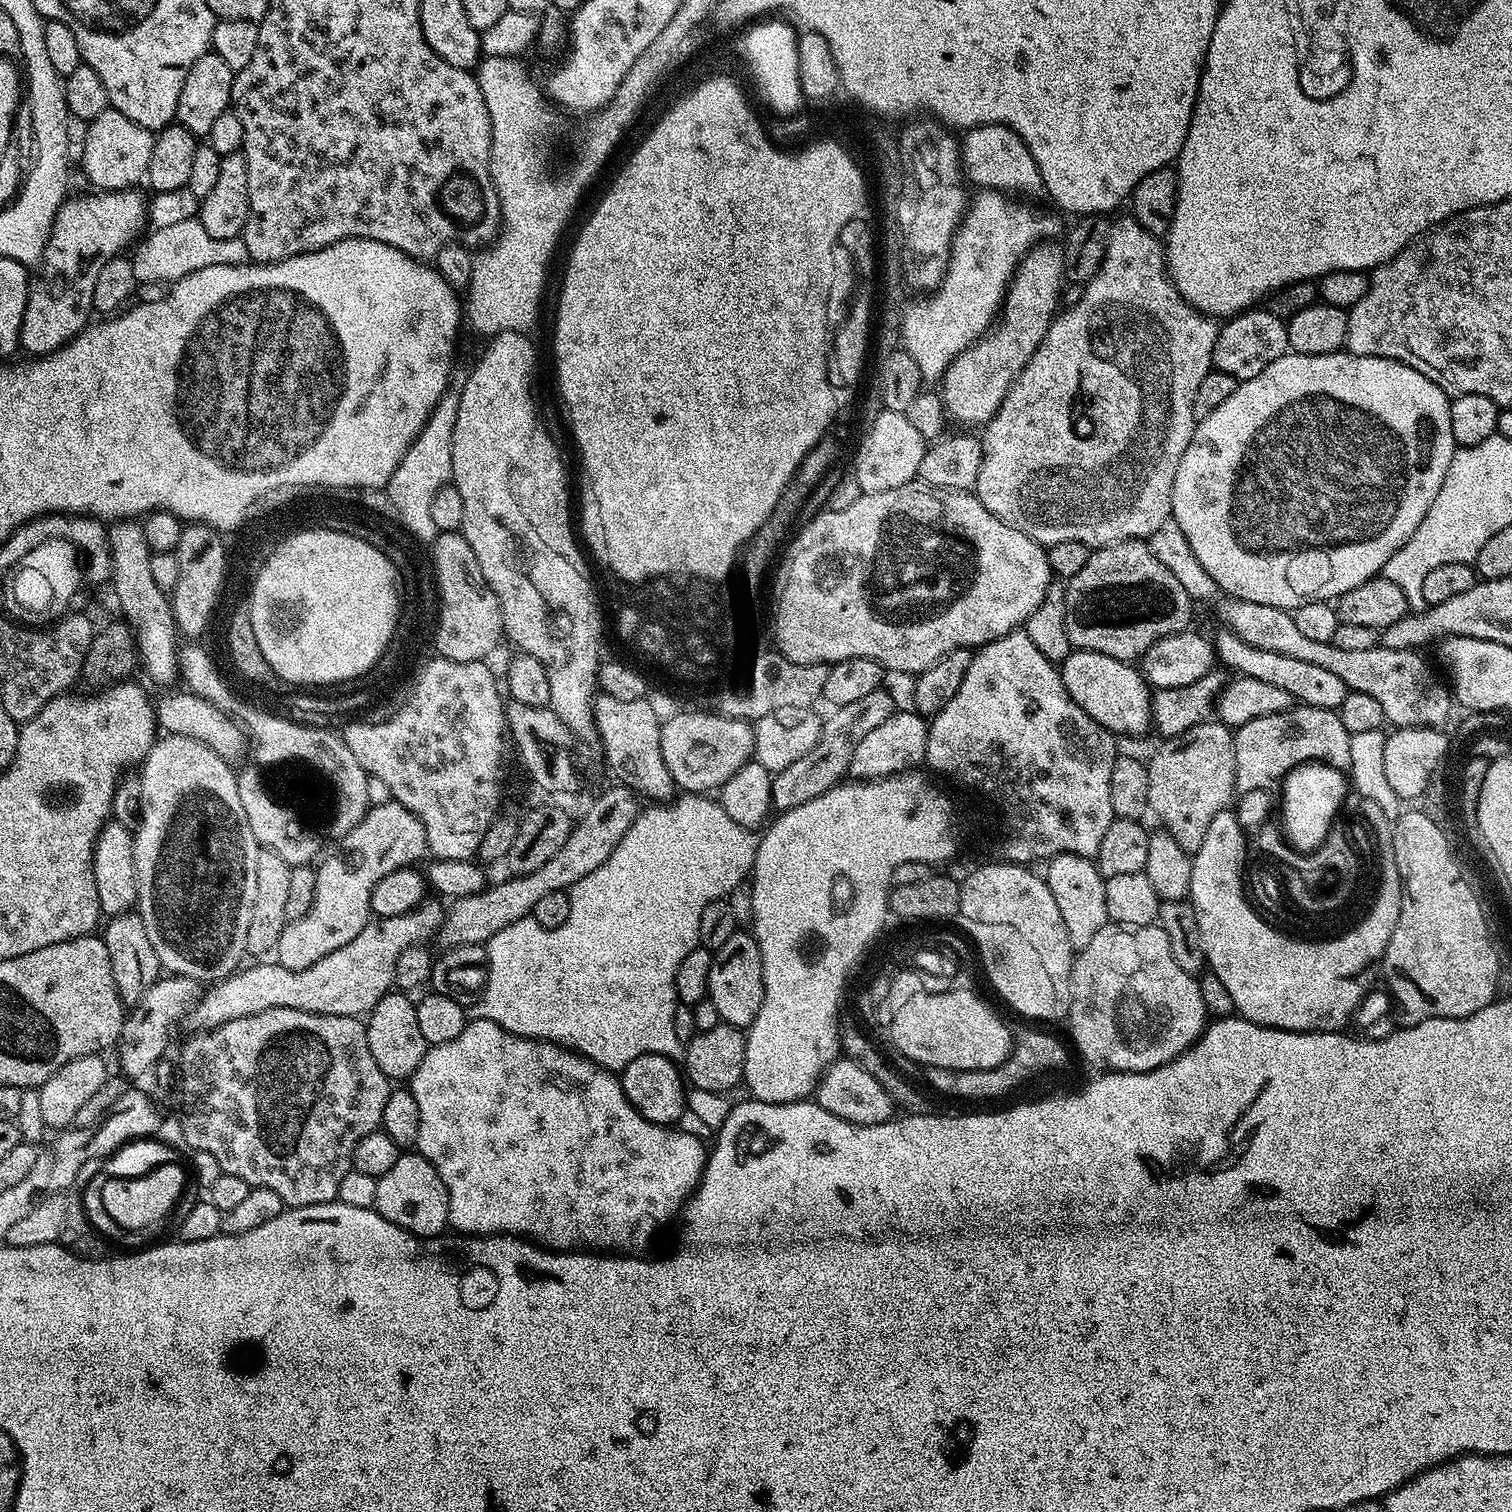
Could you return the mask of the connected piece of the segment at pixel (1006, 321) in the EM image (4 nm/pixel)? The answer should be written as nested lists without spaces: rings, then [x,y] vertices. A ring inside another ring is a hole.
[[[1041,242],[1026,253],[1004,293],[1002,311],[994,326],[975,344],[962,350],[962,354],[958,354],[958,358],[954,358],[954,362],[950,362],[944,371],[944,409],[953,421],[983,426],[992,420],[1010,386],[1028,365],[1034,350],[1038,350],[1046,330],[1052,325],[1053,317],[1058,312],[1056,303],[1060,300],[1060,287],[1066,284],[1063,247],[1052,243],[1056,242]]]

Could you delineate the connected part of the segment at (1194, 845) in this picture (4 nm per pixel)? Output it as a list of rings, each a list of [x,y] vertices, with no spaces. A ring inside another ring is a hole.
[[[1213,718],[1205,724],[1194,726],[1177,736],[1169,736],[1164,745],[1147,761],[1150,774],[1149,809],[1160,815],[1163,831],[1171,834],[1174,842],[1182,846],[1189,854],[1194,854],[1202,846],[1206,838],[1206,830],[1210,830],[1210,822],[1219,812],[1225,811],[1236,792],[1236,738],[1233,729],[1221,724]]]

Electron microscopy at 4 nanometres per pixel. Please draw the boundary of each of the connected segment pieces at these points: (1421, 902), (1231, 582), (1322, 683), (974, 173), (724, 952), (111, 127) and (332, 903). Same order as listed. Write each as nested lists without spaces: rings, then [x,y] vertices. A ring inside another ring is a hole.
[[[1422,810],[1416,812],[1401,811],[1400,815],[1395,817],[1392,826],[1392,850],[1391,855],[1396,856],[1395,875],[1400,877],[1402,886],[1404,887],[1404,897],[1402,898],[1402,910],[1398,918],[1398,926],[1394,926],[1394,934],[1390,934],[1390,942],[1384,951],[1382,961],[1382,980],[1386,985],[1387,991],[1390,993],[1391,1003],[1394,1005],[1395,1023],[1400,1026],[1409,1024],[1421,1024],[1427,1020],[1434,1018],[1450,1018],[1451,1020],[1461,1020],[1467,1016],[1472,1016],[1478,1010],[1482,1010],[1487,1004],[1497,999],[1496,983],[1498,982],[1498,974],[1501,966],[1499,964],[1498,955],[1495,953],[1494,946],[1491,942],[1491,935],[1488,933],[1486,918],[1483,916],[1481,907],[1478,904],[1478,898],[1475,897],[1474,891],[1463,877],[1463,870],[1459,866],[1459,862],[1452,848],[1448,844],[1446,837],[1441,830],[1430,820],[1430,818]]]
[[[1347,350],[1322,354],[1321,356],[1289,354],[1278,358],[1274,362],[1270,362],[1270,366],[1266,366],[1266,370],[1262,370],[1262,374],[1254,374],[1254,378],[1239,381],[1234,394],[1230,394],[1230,398],[1226,398],[1226,402],[1222,402],[1222,406],[1218,406],[1218,410],[1214,410],[1214,414],[1206,414],[1206,418],[1198,421],[1192,432],[1190,442],[1182,454],[1182,460],[1174,477],[1171,519],[1176,520],[1178,526],[1182,526],[1182,534],[1186,534],[1186,542],[1190,542],[1190,550],[1194,550],[1194,558],[1198,558],[1198,562],[1202,562],[1202,570],[1206,570],[1206,574],[1210,574],[1210,578],[1214,578],[1214,582],[1219,586],[1225,597],[1262,603],[1265,606],[1280,607],[1287,610],[1306,606],[1306,602],[1335,601],[1342,594],[1346,594],[1346,590],[1354,590],[1354,586],[1362,586],[1362,582],[1381,575],[1386,562],[1390,562],[1392,555],[1406,543],[1410,534],[1414,534],[1414,530],[1418,530],[1422,518],[1426,518],[1426,510],[1430,510],[1430,505],[1434,502],[1434,497],[1438,495],[1438,490],[1442,490],[1442,482],[1446,482],[1446,470],[1450,470],[1450,462],[1458,447],[1454,438],[1454,430],[1450,430],[1451,405],[1450,397],[1441,388],[1434,386],[1434,382],[1430,382],[1430,378],[1426,378],[1426,374],[1418,374],[1418,370],[1390,358],[1354,356]]]
[[[1229,630],[1221,631],[1214,636],[1214,656],[1219,663],[1221,660],[1225,664],[1221,664],[1225,669],[1234,668],[1233,671],[1239,675],[1258,678],[1262,682],[1279,686],[1292,696],[1293,701],[1300,704],[1333,710],[1338,710],[1342,706],[1342,698],[1346,698],[1349,689],[1333,671],[1327,671],[1323,667],[1314,666],[1313,663],[1301,659],[1290,658],[1287,654],[1274,653],[1273,650],[1255,649],[1248,642],[1244,642],[1238,634]]]
[[[983,124],[977,128],[967,129],[963,133],[960,143],[960,162],[964,166],[964,173],[969,181],[972,180],[984,190],[995,190],[1005,194],[1020,194],[1016,192],[1040,192],[1044,183],[1040,177],[1038,166],[1034,162],[1034,154],[1030,154],[1030,150],[1026,150],[1026,142],[1022,142],[1022,138],[1018,138],[1018,134],[1014,134],[1014,130],[1010,130],[1001,124]]]
[[[738,930],[730,934],[729,940],[712,957],[707,999],[714,1002],[723,1023],[747,1030],[762,1006],[763,997],[764,971],[760,947],[751,931]]]
[[[109,106],[98,114],[98,118],[87,121],[84,132],[84,145],[78,148],[78,164],[84,167],[84,176],[93,184],[93,189],[102,192],[120,192],[123,188],[135,189],[136,183],[143,181],[150,166],[150,153],[154,150],[155,135],[149,129],[138,126],[126,118],[116,108]]]
[[[391,799],[385,804],[374,804],[369,807],[368,812],[344,836],[339,837],[336,852],[332,852],[328,857],[325,855],[319,861],[320,869],[316,872],[316,885],[312,888],[312,905],[305,910],[304,916],[289,919],[287,926],[282,930],[282,938],[278,938],[274,956],[286,970],[306,970],[308,966],[314,966],[318,958],[326,958],[326,954],[334,954],[338,946],[346,946],[346,942],[351,942],[373,919],[372,895],[374,886],[399,868],[407,868],[415,865],[415,860],[420,860],[423,856],[429,855],[428,839],[426,830],[422,826],[420,817],[416,816],[406,806],[402,806],[397,800]]]

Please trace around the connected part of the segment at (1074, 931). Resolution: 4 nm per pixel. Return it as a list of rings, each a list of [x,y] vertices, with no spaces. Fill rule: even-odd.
[[[1058,854],[1047,861],[1046,868],[1048,889],[1054,894],[1054,903],[1062,913],[1066,934],[1070,934],[1070,946],[1073,950],[1090,946],[1094,934],[1110,922],[1106,910],[1105,877],[1096,868],[1095,859],[1078,854]]]

